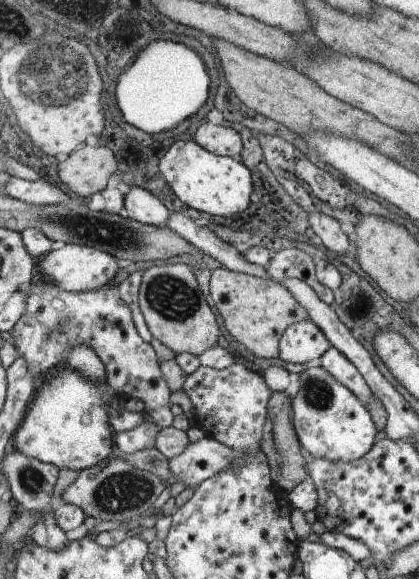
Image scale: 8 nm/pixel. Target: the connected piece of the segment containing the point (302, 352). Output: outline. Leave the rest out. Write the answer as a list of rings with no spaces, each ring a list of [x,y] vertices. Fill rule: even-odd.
[[[310,318],[291,324],[283,333],[280,358],[293,364],[305,364],[321,358],[330,349],[330,339],[322,328]]]

